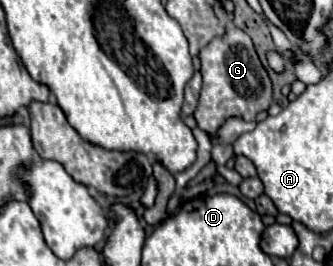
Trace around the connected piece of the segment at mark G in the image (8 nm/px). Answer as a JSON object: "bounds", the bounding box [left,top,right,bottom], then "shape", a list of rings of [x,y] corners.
{"bounds":[194,25,274,135],"shape":[[[230,25],[230,29],[206,45],[198,57],[202,63],[202,89],[194,119],[204,133],[216,135],[230,117],[256,121],[256,115],[260,111],[268,111],[268,107],[274,103],[272,81],[256,55],[252,39],[244,31]]]}

